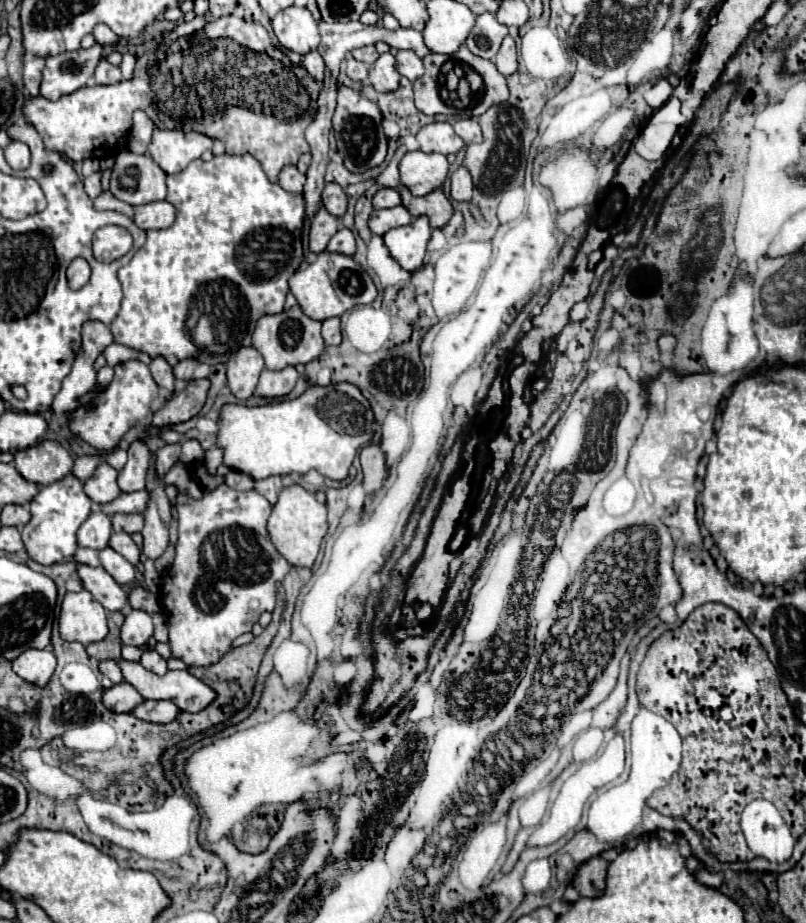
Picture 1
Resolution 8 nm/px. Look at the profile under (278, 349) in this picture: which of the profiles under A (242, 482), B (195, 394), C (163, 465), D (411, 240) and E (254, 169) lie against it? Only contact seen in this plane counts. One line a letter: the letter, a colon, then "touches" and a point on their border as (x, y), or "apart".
A: apart
B: apart
C: apart
D: apart
E: touches (257, 322)

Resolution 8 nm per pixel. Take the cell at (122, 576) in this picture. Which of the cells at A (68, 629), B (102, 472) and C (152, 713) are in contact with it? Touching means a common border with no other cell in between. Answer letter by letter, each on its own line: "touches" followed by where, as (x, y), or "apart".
A: apart
B: apart
C: apart

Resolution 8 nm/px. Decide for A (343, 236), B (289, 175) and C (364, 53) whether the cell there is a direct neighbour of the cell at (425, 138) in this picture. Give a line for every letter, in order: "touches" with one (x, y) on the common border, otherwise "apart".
A: apart
B: apart
C: apart

